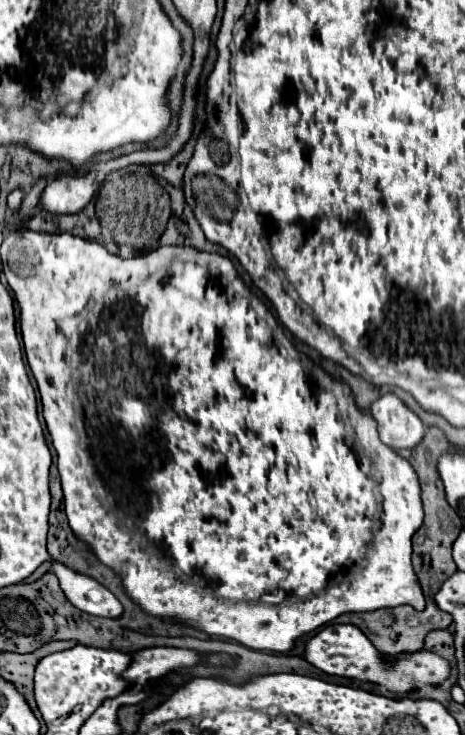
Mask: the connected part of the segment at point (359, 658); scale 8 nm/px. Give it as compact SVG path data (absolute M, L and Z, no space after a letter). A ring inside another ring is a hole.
M329 624L321 628L315 636L311 636L305 642L303 658L325 674L377 682L393 692L409 692L415 686L441 684L449 676L449 662L437 656L435 652L427 652L427 650L419 650L415 654L401 654L399 660L393 664L385 662L381 654L375 650L375 646L369 642L369 638L353 624Z

